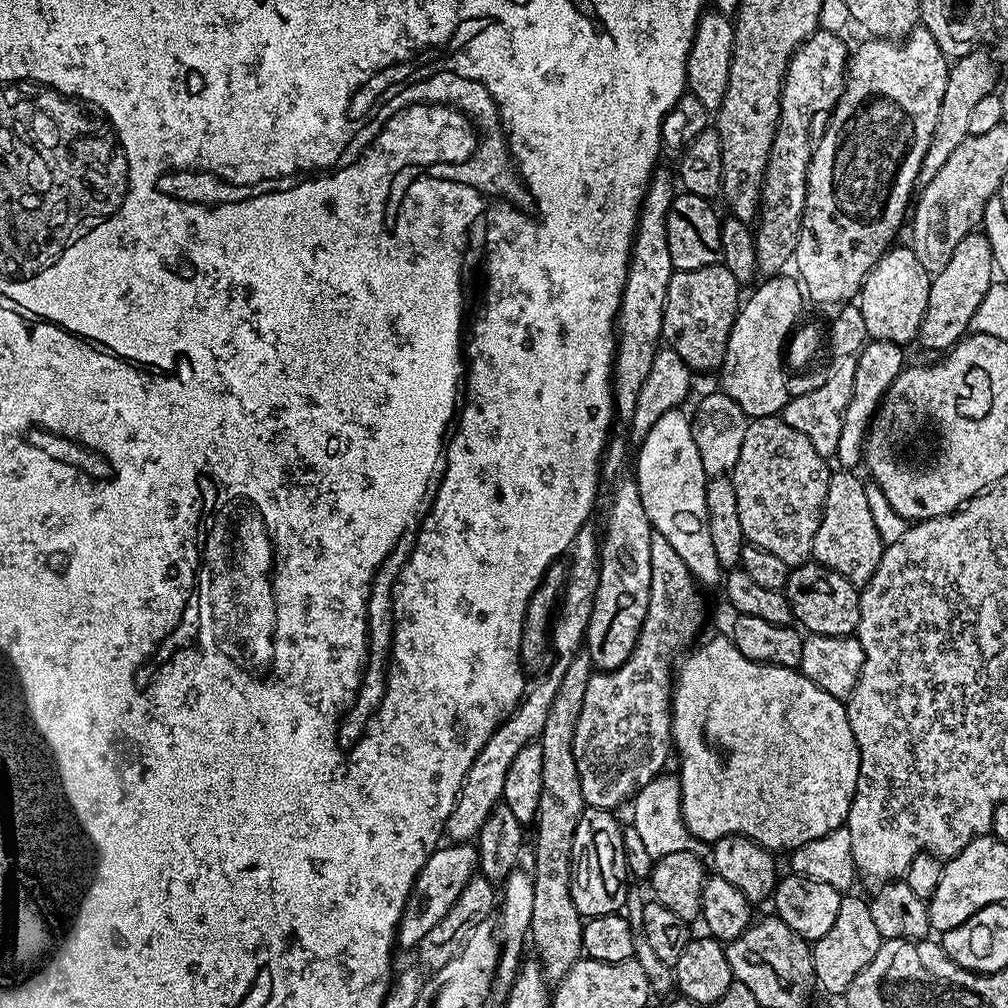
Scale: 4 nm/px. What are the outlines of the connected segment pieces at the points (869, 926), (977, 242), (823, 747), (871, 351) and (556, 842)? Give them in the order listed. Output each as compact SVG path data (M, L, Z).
M844 894L840 897L838 918L834 918L834 926L822 934L812 944L812 965L816 975L816 984L824 992L832 996L843 997L847 993L850 982L874 962L874 954L878 954L882 943L878 934L878 926L874 926L874 917L870 915L870 906L865 897Z
M980 230L966 234L966 238L958 242L950 262L946 262L946 266L942 266L942 270L932 276L930 302L922 318L918 344L932 352L941 351L940 353L955 348L969 335L971 319L979 310L993 283L994 265L990 242Z
M727 635L716 636L713 640L706 641L697 652L690 652L679 661L672 691L672 742L675 755L677 757L680 755L678 779L682 814L688 833L700 842L704 840L715 842L724 836L744 836L773 854L781 854L780 852L787 853L804 843L813 842L823 835L830 834L835 828L844 826L858 786L858 766L860 765L858 742L854 738L854 730L850 730L847 707L830 694L826 694L826 690L814 686L814 682L810 682L810 678L806 678L797 669L759 664L746 658L733 646Z
M869 339L856 356L854 391L850 393L850 406L846 406L846 414L842 420L842 435L838 438L838 450L834 457L835 463L840 463L837 465L841 469L856 470L861 467L864 459L864 437L868 434L872 419L878 415L884 395L890 390L894 378L898 378L898 374L906 367L904 352L905 349L894 342Z
M577 654L570 662L570 670L562 676L562 686L554 694L550 714L546 714L546 726L539 743L542 746L542 798L538 798L536 848L531 849L534 866L530 869L534 882L534 914L530 914L530 944L536 947L535 957L544 970L544 979L558 982L566 978L570 966L584 956L585 917L580 915L574 898L570 898L572 881L572 843L578 818L586 807L582 798L582 782L578 782L578 766L574 766L574 726L578 714L582 714L582 697L586 694L586 682L593 674L592 660L586 654Z

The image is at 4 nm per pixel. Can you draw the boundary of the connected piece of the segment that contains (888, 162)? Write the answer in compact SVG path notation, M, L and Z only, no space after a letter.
M917 26L897 42L895 40L882 40L879 38L865 39L865 44L860 44L851 53L846 65L846 83L844 92L840 95L840 101L832 109L827 117L828 125L824 128L824 133L819 133L812 150L812 161L808 167L808 193L806 194L806 206L804 207L804 217L802 218L802 230L798 234L798 246L794 257L795 275L806 293L807 299L816 304L836 304L843 305L853 298L859 297L860 288L864 285L864 280L868 277L868 272L879 262L884 253L893 247L896 235L900 232L900 227L905 227L904 215L909 215L910 205L914 200L914 193L918 188L920 178L920 167L922 158L926 158L926 146L930 146L930 138L934 134L934 126L938 122L938 106L942 106L942 94L946 94L946 82L948 81L948 70L950 67L949 57L934 42L930 35L930 30L922 26Z

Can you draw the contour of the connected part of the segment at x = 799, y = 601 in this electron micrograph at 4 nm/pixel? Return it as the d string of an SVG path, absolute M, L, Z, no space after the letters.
M815 562L798 564L789 571L788 582L782 591L792 607L793 621L805 633L813 636L851 636L855 633L860 617L860 593L857 585L842 578L842 574Z

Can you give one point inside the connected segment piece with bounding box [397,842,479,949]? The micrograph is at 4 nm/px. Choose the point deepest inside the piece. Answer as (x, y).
(448, 871)

